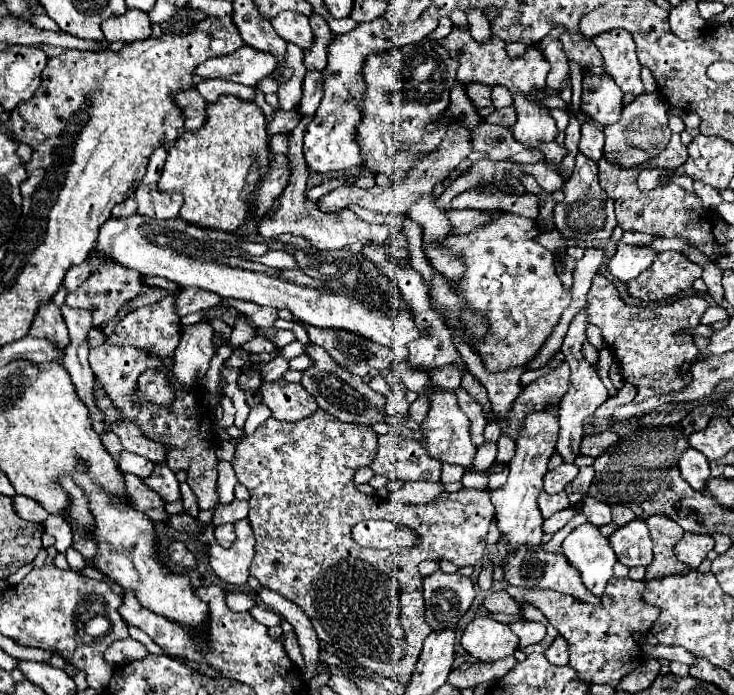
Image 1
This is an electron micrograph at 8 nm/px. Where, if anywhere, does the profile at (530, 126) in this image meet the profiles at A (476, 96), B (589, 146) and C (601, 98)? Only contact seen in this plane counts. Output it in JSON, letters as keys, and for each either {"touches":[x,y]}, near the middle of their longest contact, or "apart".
{"A":"apart","B":"apart","C":"apart"}

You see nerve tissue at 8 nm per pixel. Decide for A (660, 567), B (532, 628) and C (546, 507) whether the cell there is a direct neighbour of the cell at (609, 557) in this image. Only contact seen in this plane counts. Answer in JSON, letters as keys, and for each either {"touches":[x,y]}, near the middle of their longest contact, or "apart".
{"A":"apart","B":"apart","C":"apart"}

